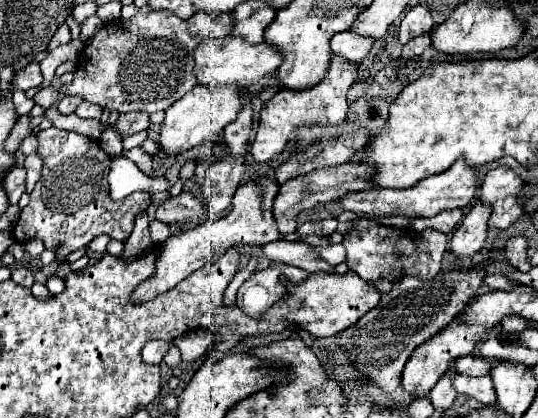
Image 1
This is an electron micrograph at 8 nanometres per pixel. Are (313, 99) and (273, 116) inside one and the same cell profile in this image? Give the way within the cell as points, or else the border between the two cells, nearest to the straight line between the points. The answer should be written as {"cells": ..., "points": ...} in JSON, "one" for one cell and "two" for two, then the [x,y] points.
{"cells":"one","points":[[273,115]]}

